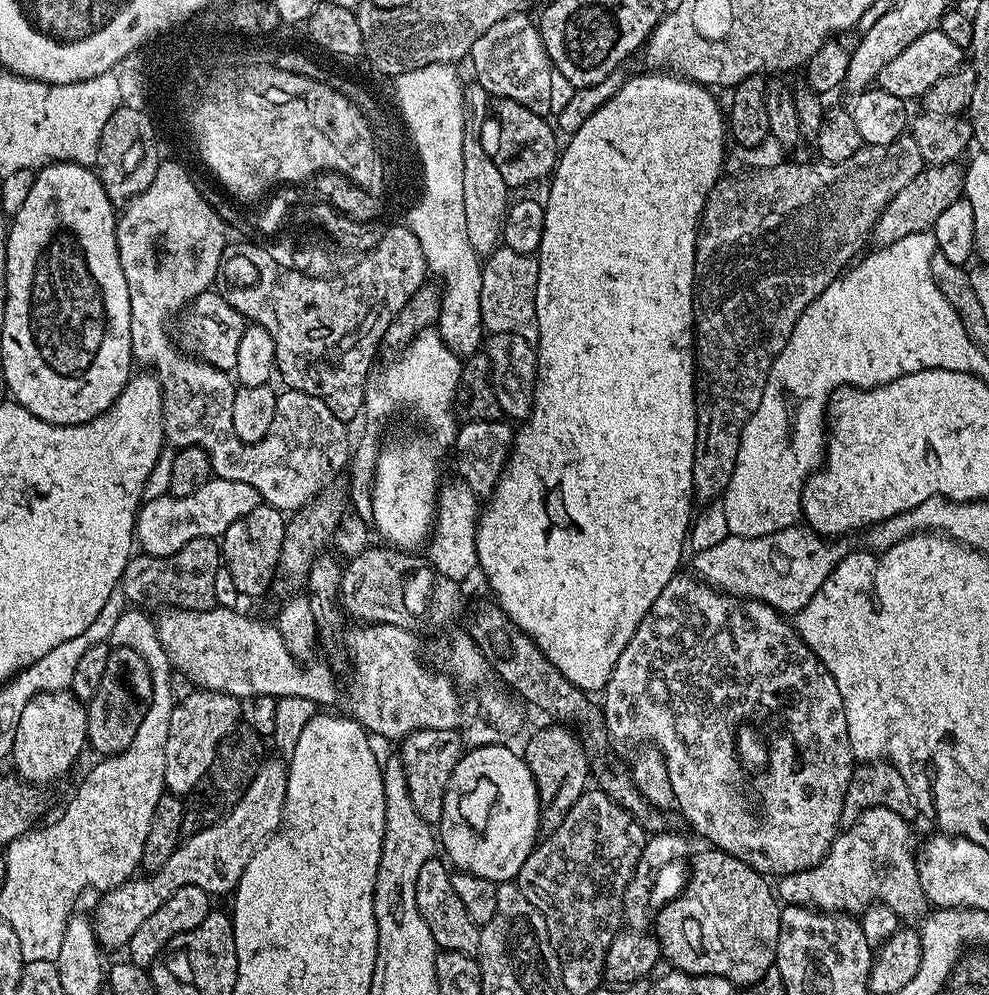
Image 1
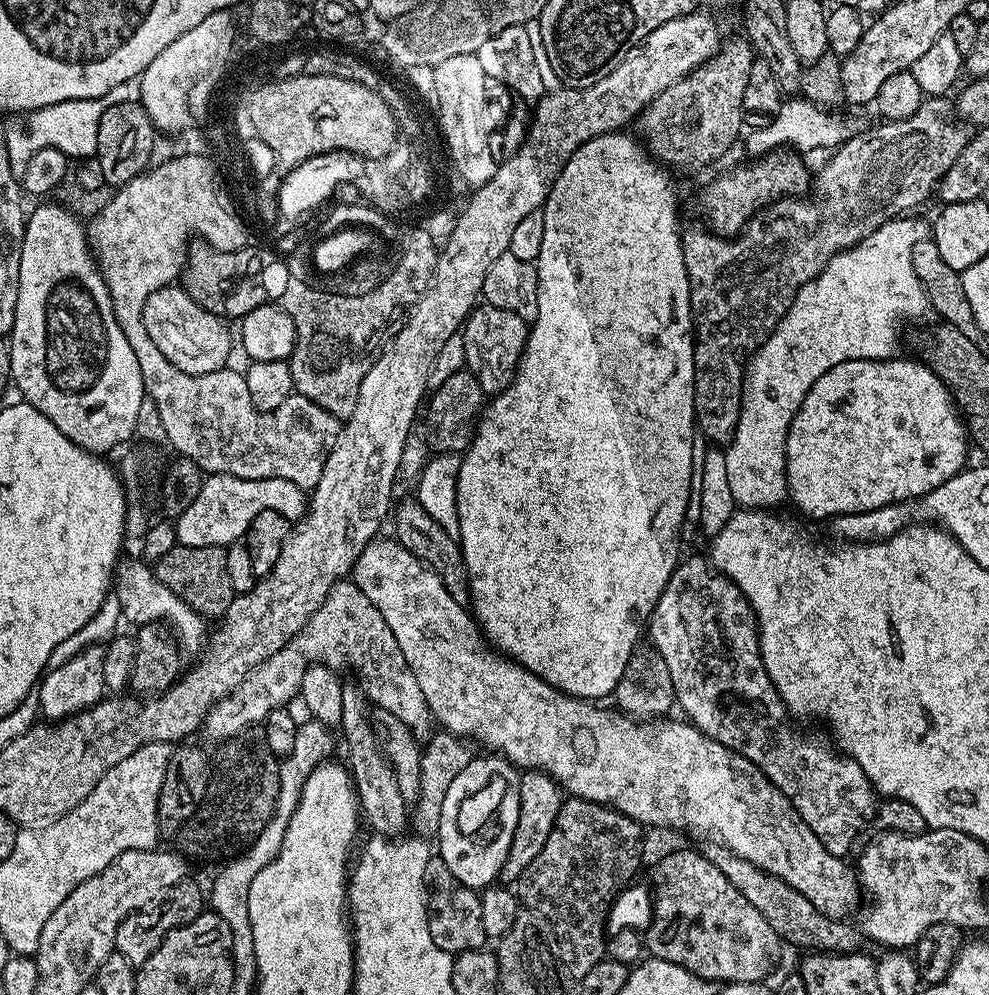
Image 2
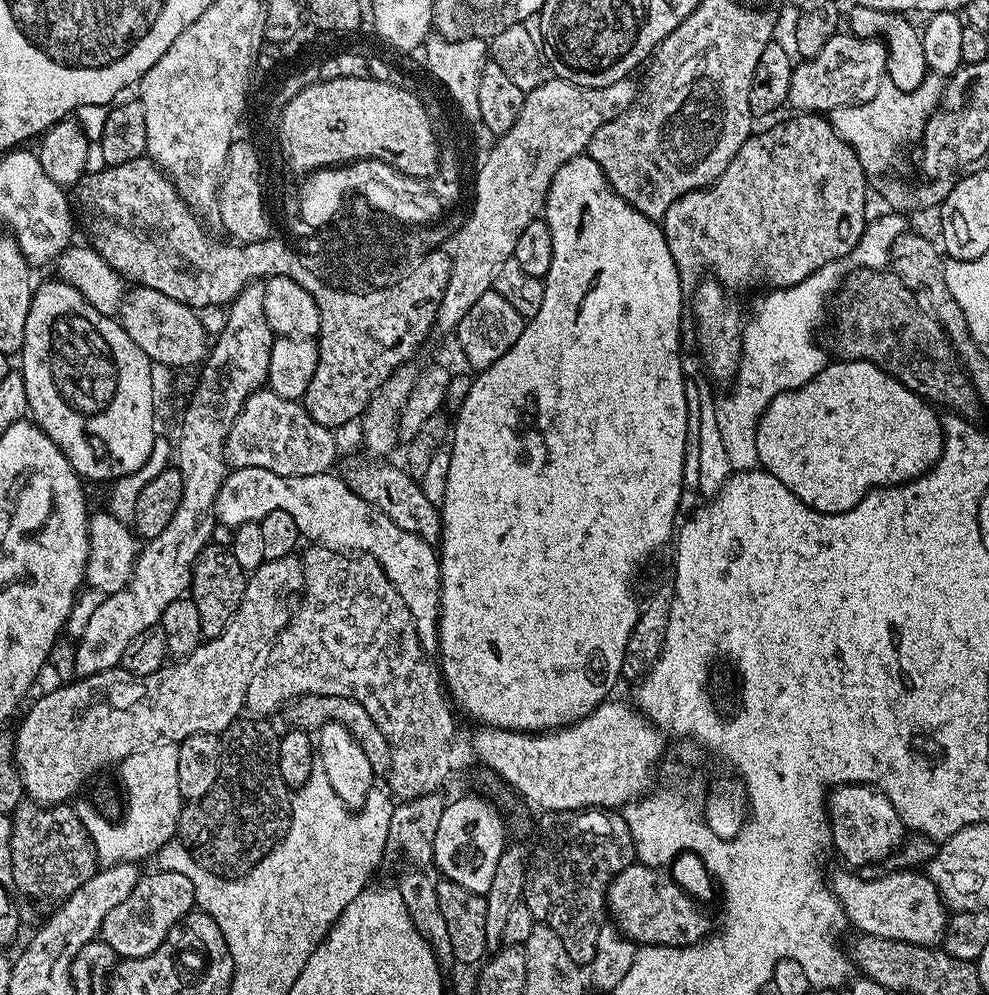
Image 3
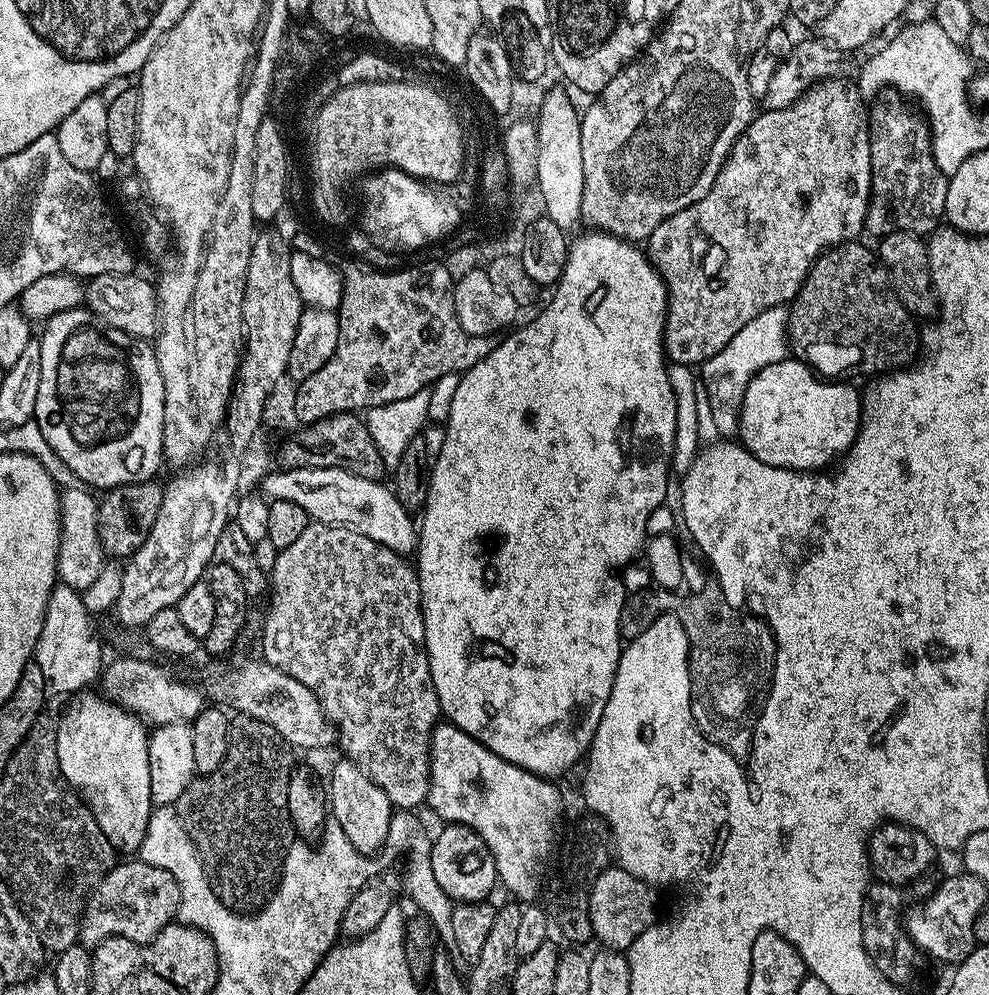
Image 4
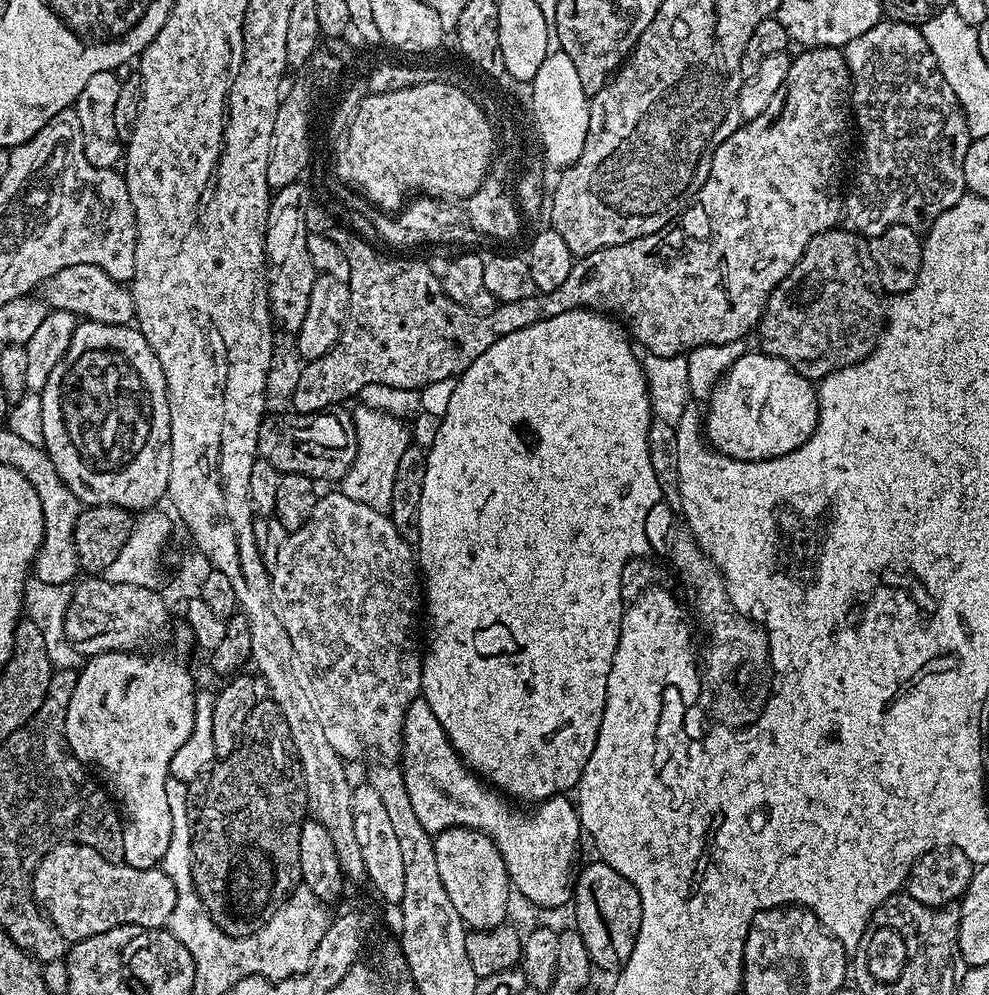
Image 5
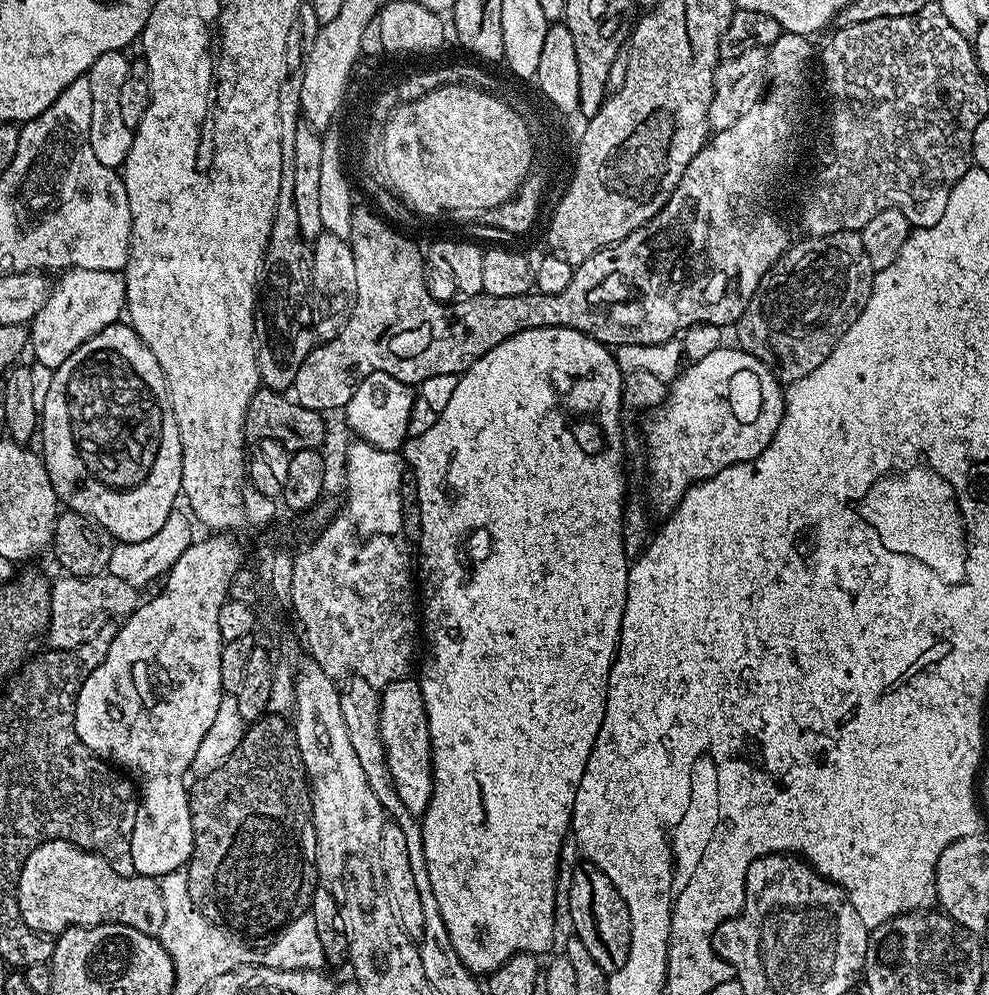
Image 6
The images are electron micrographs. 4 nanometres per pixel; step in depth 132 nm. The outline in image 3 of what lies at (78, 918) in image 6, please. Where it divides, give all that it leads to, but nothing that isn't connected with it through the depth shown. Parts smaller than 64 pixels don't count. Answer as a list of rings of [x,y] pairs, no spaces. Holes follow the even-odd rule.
[[[152,870],[149,876],[148,873],[141,875],[134,890],[130,890],[130,898],[118,902],[118,906],[106,914],[100,927],[100,936],[114,949],[117,957],[129,960],[142,958],[158,950],[166,934],[170,934],[176,923],[195,908],[194,886],[186,874]]]

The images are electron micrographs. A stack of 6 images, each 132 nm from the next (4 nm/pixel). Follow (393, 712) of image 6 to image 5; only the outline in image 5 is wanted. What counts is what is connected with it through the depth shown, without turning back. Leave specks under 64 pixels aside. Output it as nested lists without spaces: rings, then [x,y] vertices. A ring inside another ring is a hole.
[[[417,698],[408,705],[406,710],[406,718],[404,719],[404,739],[402,741],[402,771],[404,774],[404,781],[406,782],[406,794],[410,794],[410,802],[414,805],[414,814],[418,818],[418,823],[428,831],[432,837],[436,837],[438,833],[445,832],[448,828],[475,828],[477,832],[485,832],[486,835],[492,838],[492,841],[502,854],[504,865],[508,871],[508,878],[513,889],[516,888],[529,900],[532,904],[537,904],[540,908],[560,908],[563,904],[571,905],[574,900],[574,869],[576,864],[576,851],[580,848],[580,836],[582,840],[582,829],[580,826],[580,813],[577,805],[568,801],[569,797],[564,794],[557,794],[551,796],[549,800],[539,801],[535,806],[527,812],[527,807],[517,806],[509,797],[505,796],[503,792],[497,790],[495,787],[489,786],[485,781],[481,780],[471,768],[465,764],[464,759],[454,750],[454,746],[450,742],[448,732],[442,730],[442,725],[438,723],[438,718],[434,718],[434,710],[430,710],[430,706],[423,698]]]

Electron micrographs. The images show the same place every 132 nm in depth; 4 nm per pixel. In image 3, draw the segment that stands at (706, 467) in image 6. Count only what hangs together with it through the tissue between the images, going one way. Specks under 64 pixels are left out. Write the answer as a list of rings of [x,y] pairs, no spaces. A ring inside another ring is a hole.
[[[843,358],[825,363],[824,368],[817,374],[809,384],[803,384],[789,392],[780,392],[766,406],[766,410],[760,415],[758,430],[756,431],[756,445],[758,446],[758,464],[763,471],[768,472],[786,490],[790,490],[805,504],[819,512],[849,512],[858,502],[874,488],[891,488],[894,484],[904,484],[907,480],[914,480],[929,472],[937,462],[941,460],[940,455],[944,449],[944,425],[941,417],[936,417],[936,412],[931,408],[929,401],[921,396],[919,392],[910,389],[898,378],[886,374],[878,366],[874,366],[868,360],[846,360]]]

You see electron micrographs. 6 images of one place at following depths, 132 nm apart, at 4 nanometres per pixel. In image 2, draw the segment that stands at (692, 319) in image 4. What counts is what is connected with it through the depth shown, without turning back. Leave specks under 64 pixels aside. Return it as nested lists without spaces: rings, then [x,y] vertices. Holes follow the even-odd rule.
[[[792,150],[771,151],[763,158],[753,159],[749,168],[736,168],[733,172],[724,172],[717,180],[710,181],[700,196],[700,208],[708,219],[707,227],[721,238],[731,238],[740,232],[760,209],[767,208],[772,201],[785,196],[804,196],[810,188],[810,172],[808,176],[807,166],[798,157],[800,156]]]

